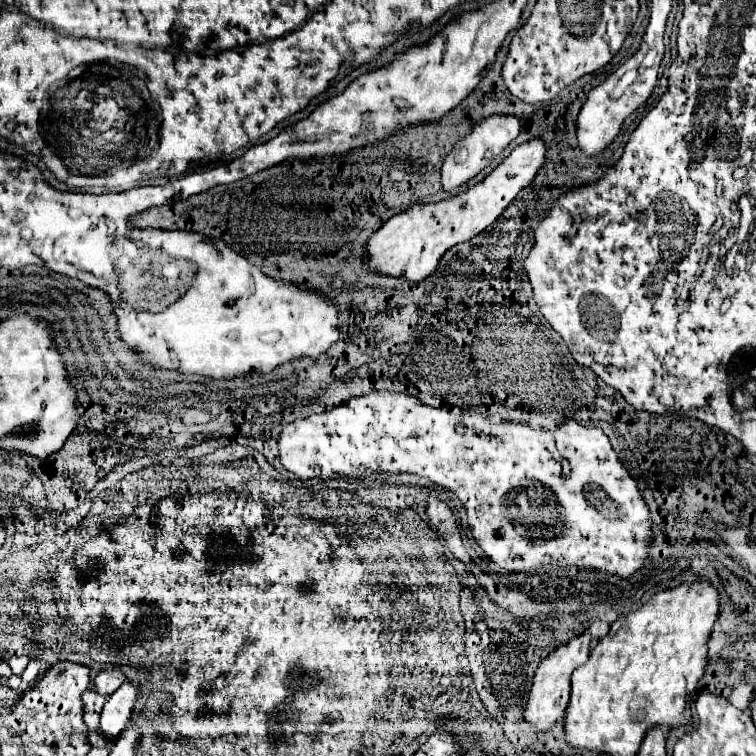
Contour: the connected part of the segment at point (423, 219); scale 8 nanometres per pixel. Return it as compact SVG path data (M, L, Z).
M530 140L526 144L520 144L480 184L468 188L460 196L438 204L416 204L406 212L392 216L366 242L368 268L394 278L406 274L406 280L412 284L422 282L424 278L436 272L438 262L446 254L446 250L450 250L458 242L470 240L476 234L484 232L510 206L518 192L526 188L536 176L536 172L542 168L544 152L546 146L542 140Z

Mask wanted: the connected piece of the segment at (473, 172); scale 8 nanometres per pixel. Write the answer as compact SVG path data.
M490 116L490 118L474 124L472 132L464 140L460 140L452 148L452 152L446 156L446 160L442 164L442 188L456 190L456 188L468 184L486 166L490 166L518 134L520 134L520 120L514 116Z

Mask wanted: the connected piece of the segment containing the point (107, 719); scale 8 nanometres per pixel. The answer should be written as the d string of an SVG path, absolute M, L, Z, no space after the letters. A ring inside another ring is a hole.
M124 682L104 704L98 734L104 740L116 740L130 722L134 702L138 698L138 688L130 682Z

